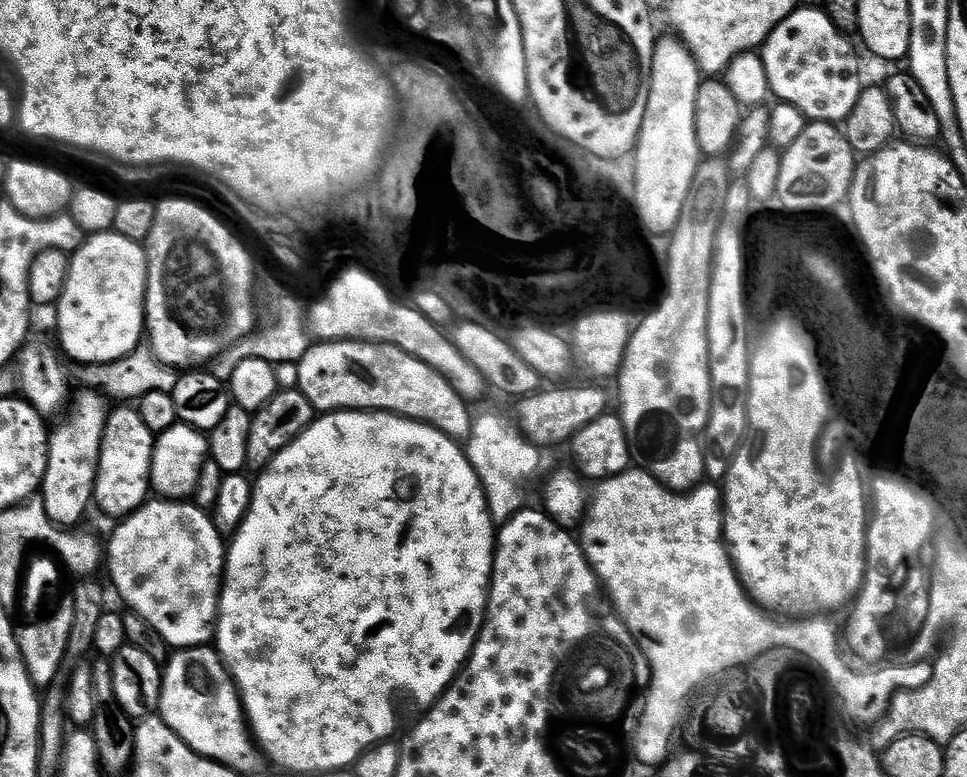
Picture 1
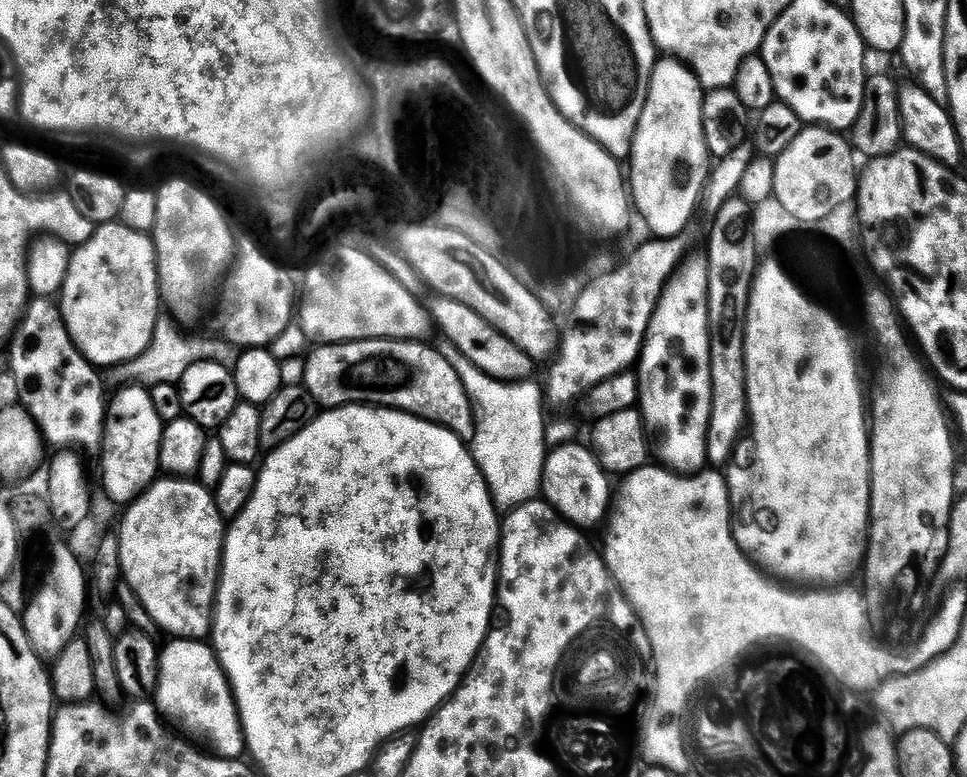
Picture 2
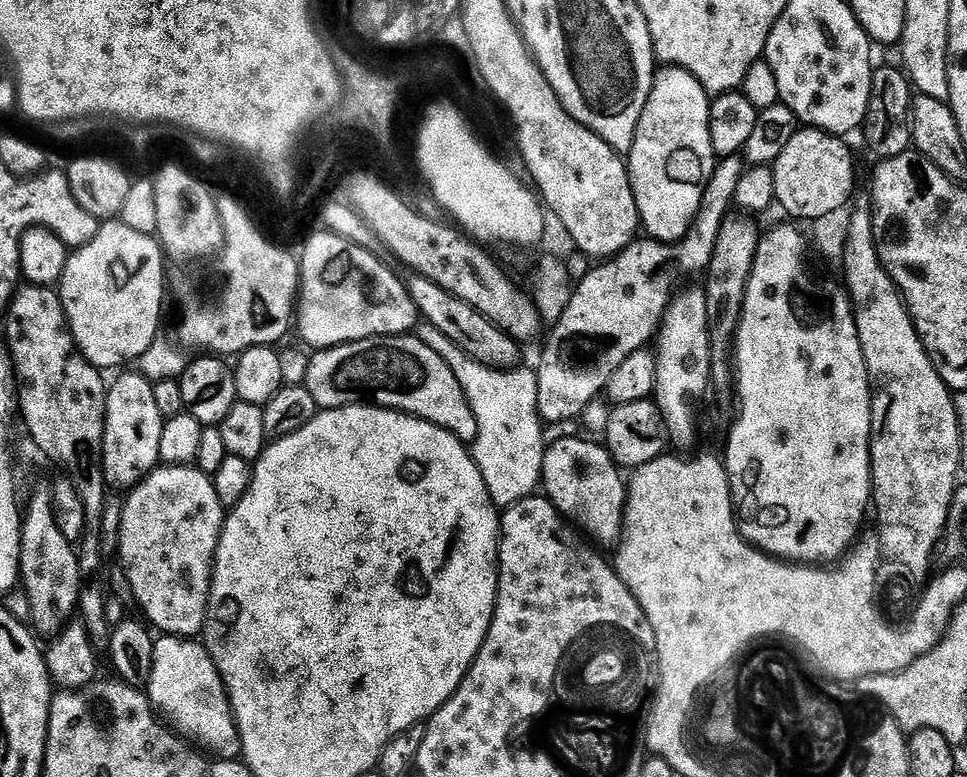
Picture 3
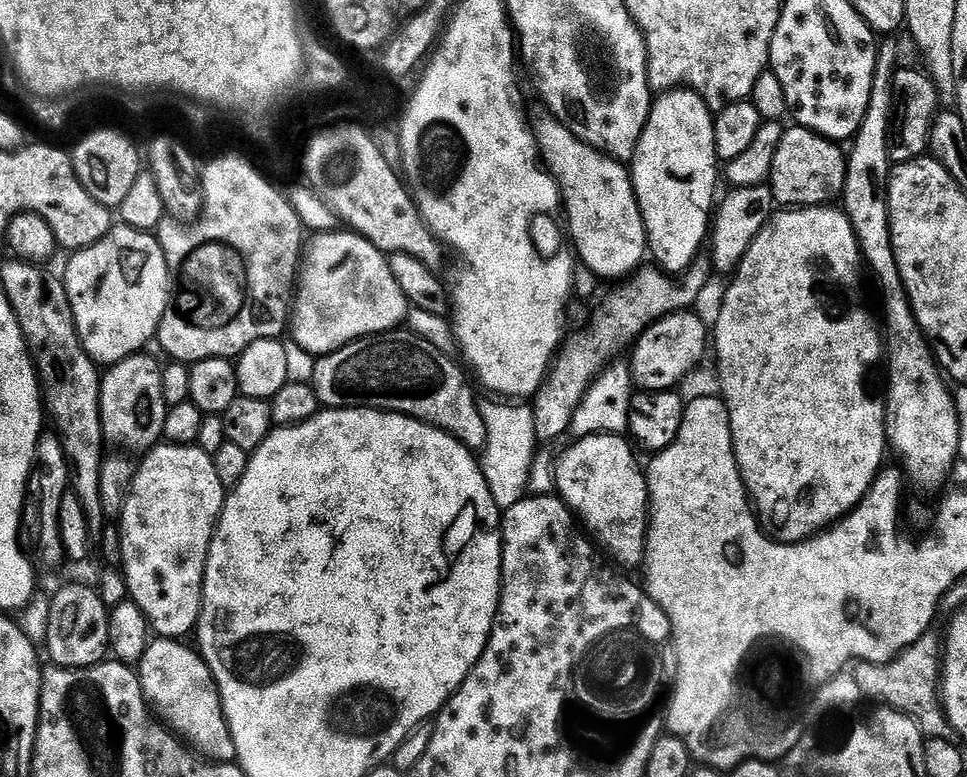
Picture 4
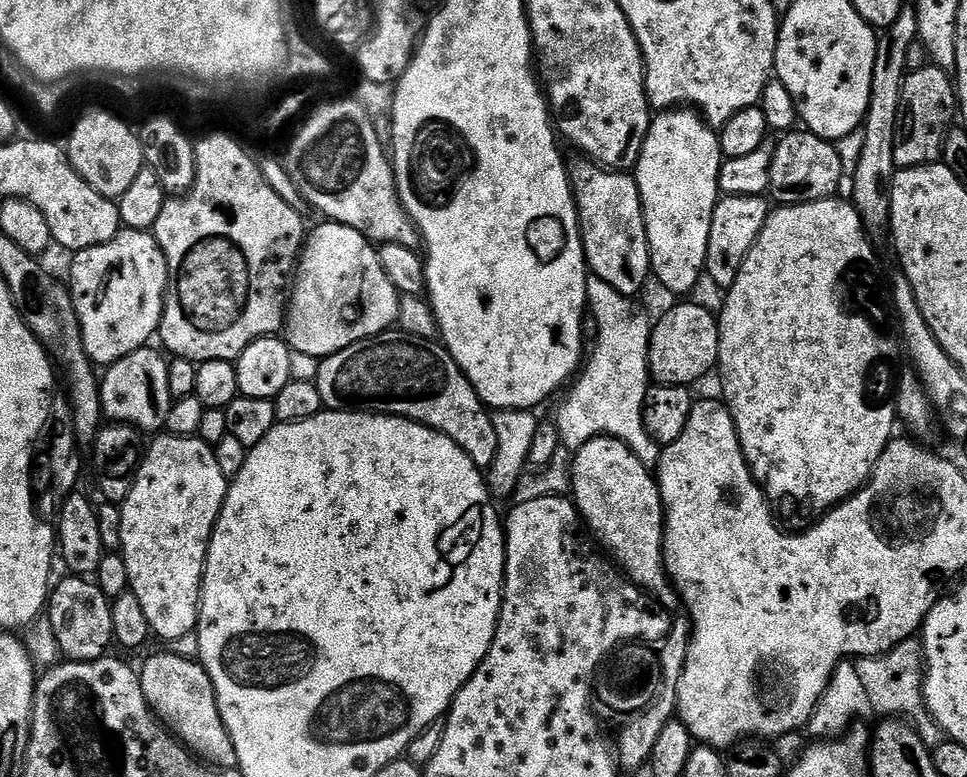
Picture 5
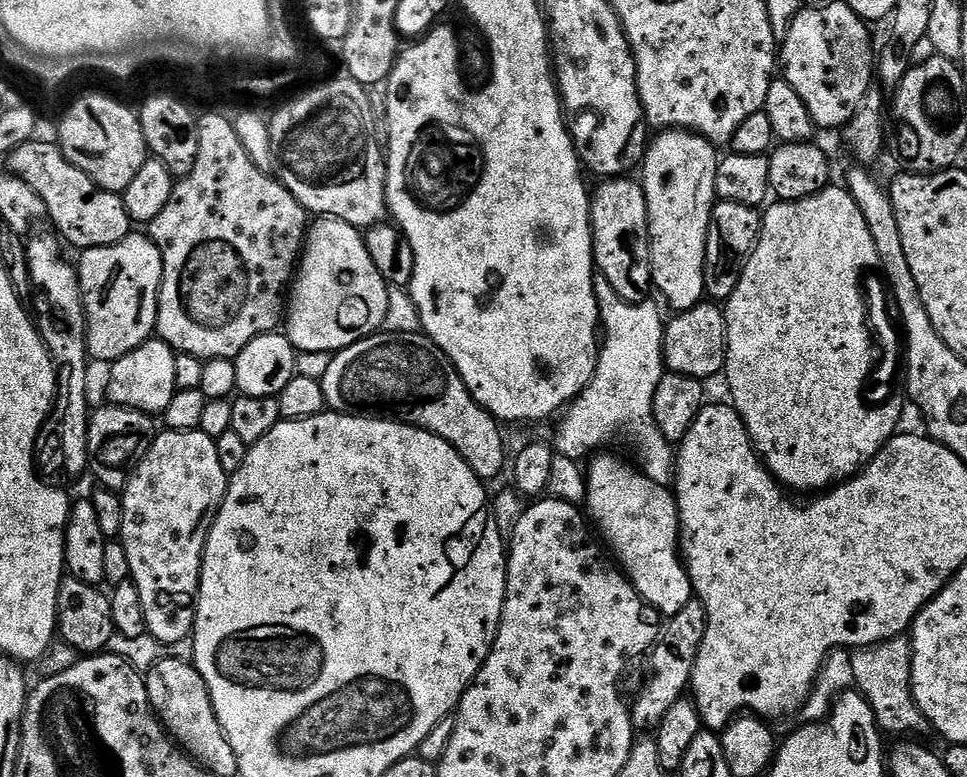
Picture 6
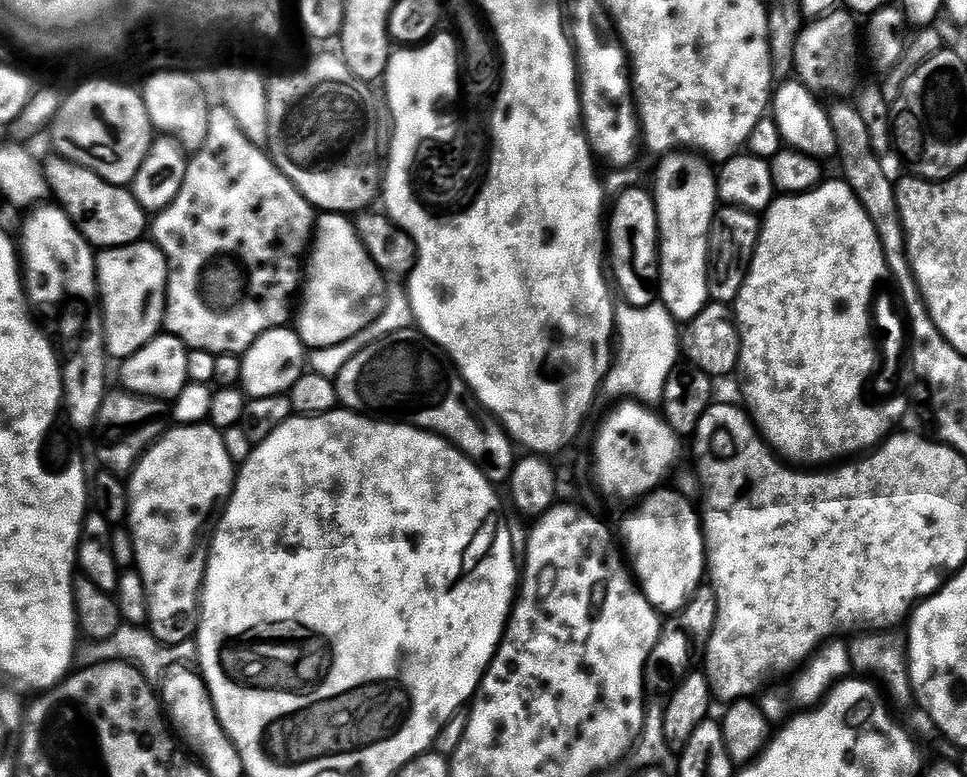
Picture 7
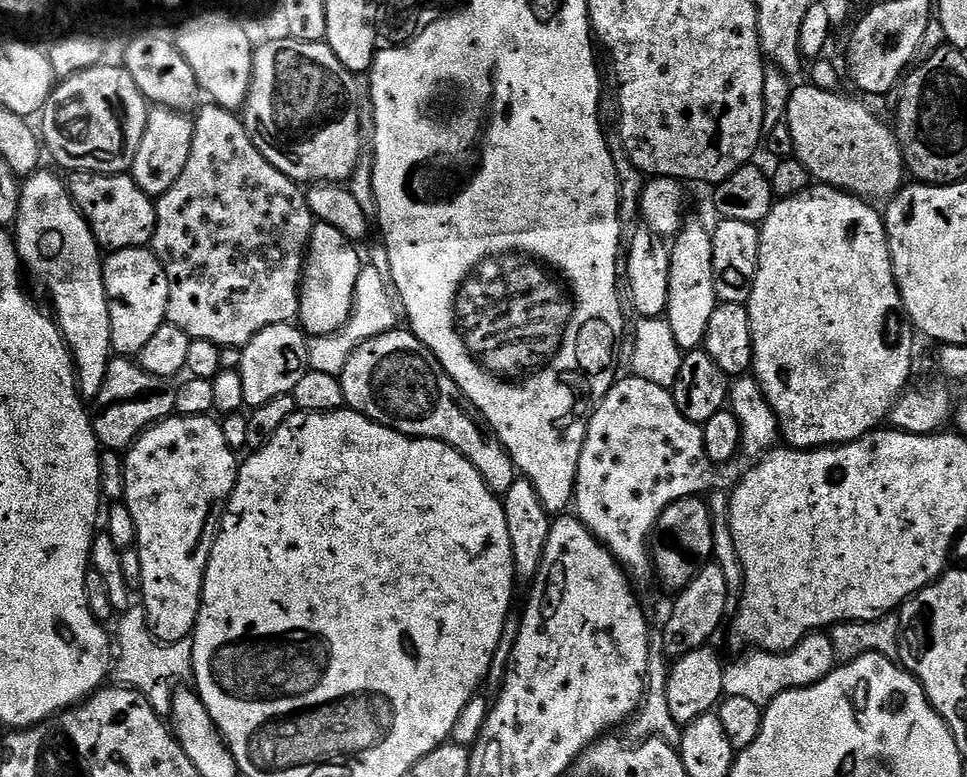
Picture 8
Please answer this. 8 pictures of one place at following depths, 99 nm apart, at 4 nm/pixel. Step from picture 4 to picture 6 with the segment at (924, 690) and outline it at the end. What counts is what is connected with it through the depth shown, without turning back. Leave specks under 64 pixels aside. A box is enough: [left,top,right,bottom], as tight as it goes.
[852,635,929,736]

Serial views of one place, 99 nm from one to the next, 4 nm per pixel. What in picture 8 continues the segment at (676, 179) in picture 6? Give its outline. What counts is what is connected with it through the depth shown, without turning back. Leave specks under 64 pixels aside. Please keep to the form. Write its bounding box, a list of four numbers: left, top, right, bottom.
[666,219,718,350]

